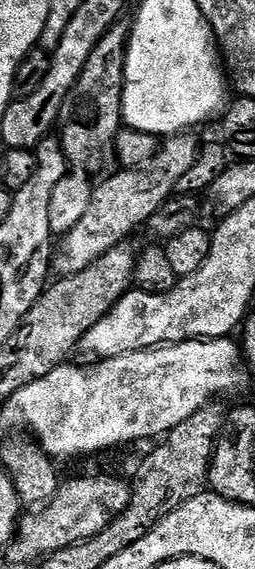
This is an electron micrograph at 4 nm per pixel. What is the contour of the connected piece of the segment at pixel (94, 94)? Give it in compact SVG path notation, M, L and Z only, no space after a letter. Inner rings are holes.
M125 23L113 24L96 42L96 50L84 62L76 86L64 98L64 106L58 115L57 139L62 141L62 153L71 169L82 174L95 174L111 159L114 140L124 127L122 119L122 91L126 81L126 42L128 28Z

